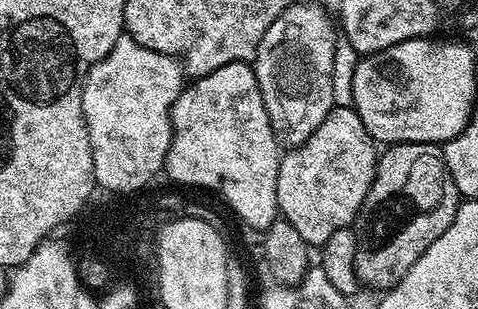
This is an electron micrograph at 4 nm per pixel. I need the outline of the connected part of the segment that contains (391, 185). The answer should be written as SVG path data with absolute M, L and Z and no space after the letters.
M392 143L387 151L378 156L375 164L373 185L369 185L369 193L365 193L365 201L359 214L355 216L353 230L355 232L355 272L364 288L372 287L378 293L386 293L396 287L413 269L413 261L453 225L453 217L457 213L461 196L453 185L453 177L443 163L440 148L433 143Z

